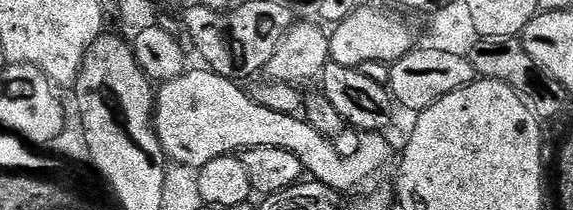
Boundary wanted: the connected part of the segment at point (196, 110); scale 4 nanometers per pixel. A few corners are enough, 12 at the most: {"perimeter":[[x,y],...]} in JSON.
{"perimeter":[[188,69],[158,87],[172,163],[285,148],[347,194],[391,162],[383,132],[342,154],[303,116],[257,104],[234,78]]}

